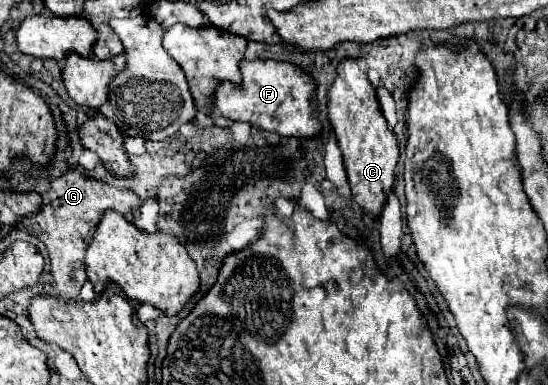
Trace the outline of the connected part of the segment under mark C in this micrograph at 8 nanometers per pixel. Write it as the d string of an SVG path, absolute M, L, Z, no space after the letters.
M343 58L337 66L337 78L329 92L329 122L335 130L339 148L343 152L343 162L347 170L347 180L351 186L353 200L367 210L371 216L379 216L387 194L393 186L393 174L399 160L399 140L395 132L387 126L387 120L377 102L377 94L361 70L355 58Z

